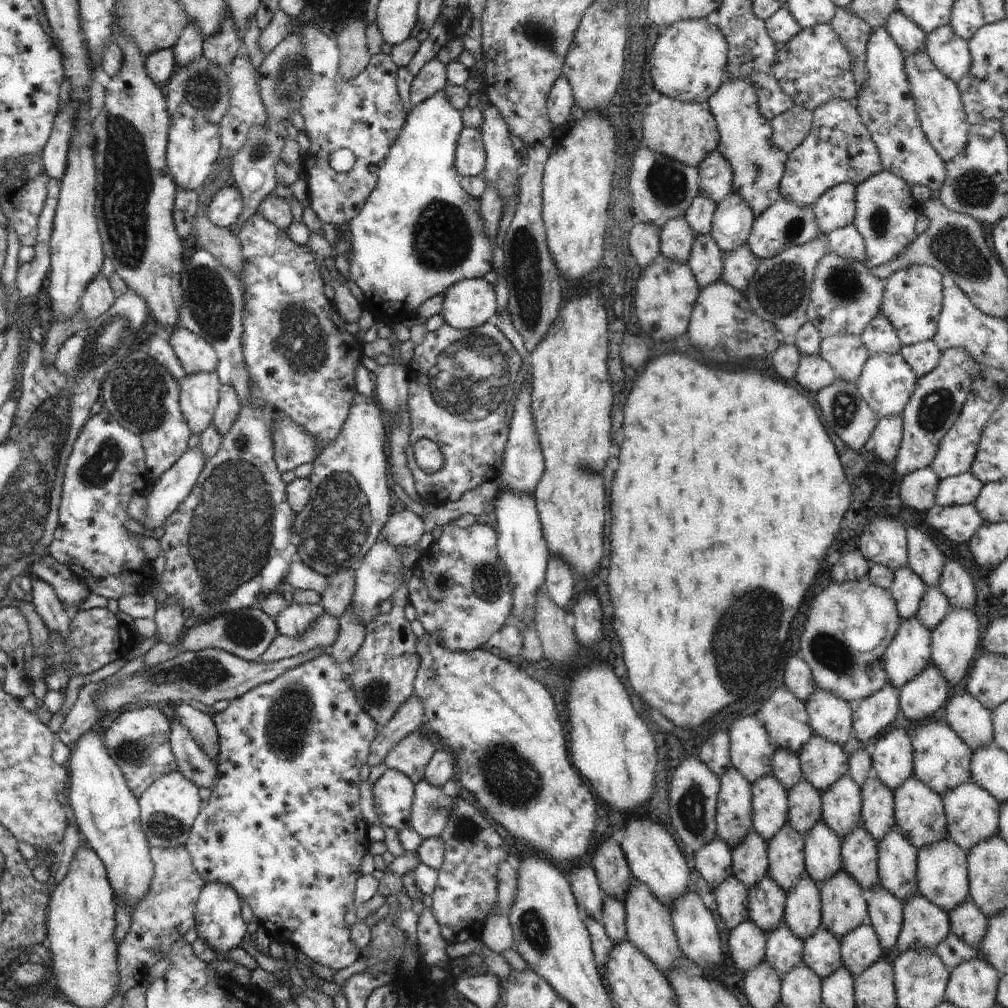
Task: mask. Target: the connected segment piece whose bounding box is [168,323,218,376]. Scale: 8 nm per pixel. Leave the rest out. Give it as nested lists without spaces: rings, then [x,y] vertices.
[[[179,323],[174,326],[168,344],[172,346],[178,361],[184,366],[186,375],[196,372],[217,372],[218,354],[216,350],[204,341],[204,338],[184,328]]]

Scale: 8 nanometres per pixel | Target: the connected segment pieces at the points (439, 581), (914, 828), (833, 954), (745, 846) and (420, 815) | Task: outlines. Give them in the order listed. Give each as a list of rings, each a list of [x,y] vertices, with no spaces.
[[[448,523],[441,526],[441,528],[443,531],[442,536],[438,538],[438,541],[434,541],[425,551],[422,552],[421,557],[415,562],[416,566],[412,567],[412,578],[418,576],[418,578],[422,580],[422,588],[418,588],[416,596],[422,598],[424,608],[418,606],[418,608],[414,609],[416,613],[418,613],[417,620],[422,623],[424,630],[426,630],[426,634],[440,632],[438,642],[440,642],[446,650],[450,650],[450,652],[466,652],[476,649],[487,649],[491,637],[500,632],[502,627],[506,625],[506,619],[510,615],[510,608],[512,608],[512,586],[510,586],[510,582],[508,582],[508,572],[506,572],[506,568],[504,568],[504,564],[502,564],[502,560],[500,560],[500,556],[498,556],[497,532],[494,532],[492,528],[489,528],[484,524],[478,523],[472,524],[472,526],[468,526],[467,528],[458,528],[458,526]]]
[[[915,775],[906,778],[904,784],[893,791],[893,802],[895,827],[898,828],[898,832],[902,832],[902,836],[908,838],[910,844],[914,844],[916,849],[946,838],[947,822],[942,797],[918,780]]]
[[[818,928],[810,938],[803,941],[803,964],[808,964],[812,972],[820,979],[830,976],[838,966],[841,966],[840,941],[826,928]]]
[[[750,831],[743,840],[731,848],[732,872],[742,884],[752,887],[768,875],[767,843]]]
[[[420,780],[415,785],[409,828],[423,839],[440,837],[448,822],[450,802],[440,786]]]

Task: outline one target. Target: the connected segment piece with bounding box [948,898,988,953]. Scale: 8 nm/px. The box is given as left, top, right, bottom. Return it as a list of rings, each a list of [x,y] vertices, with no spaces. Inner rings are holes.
[[[966,898],[948,914],[954,934],[979,953],[982,938],[988,930],[988,919],[984,912],[970,898]]]

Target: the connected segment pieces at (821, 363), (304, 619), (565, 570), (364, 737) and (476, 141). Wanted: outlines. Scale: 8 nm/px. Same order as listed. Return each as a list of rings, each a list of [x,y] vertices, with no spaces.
[[[820,354],[802,355],[794,379],[802,388],[819,392],[837,380],[832,366]]]
[[[287,604],[278,616],[273,618],[278,631],[284,636],[302,636],[314,620],[324,614],[324,608],[318,604]]]
[[[550,555],[543,587],[556,606],[568,611],[575,589],[572,568],[562,558]]]
[[[320,654],[280,674],[276,680],[252,688],[241,698],[232,700],[224,712],[214,713],[211,718],[219,738],[219,756],[216,761],[218,782],[211,789],[208,801],[203,804],[185,845],[194,870],[204,883],[222,882],[234,888],[250,906],[254,915],[260,919],[260,926],[264,927],[272,941],[289,945],[292,949],[299,949],[314,963],[335,971],[354,964],[359,960],[361,952],[350,938],[344,917],[354,905],[356,882],[362,876],[360,866],[364,856],[369,852],[370,844],[367,838],[368,826],[363,819],[359,804],[361,784],[359,773],[362,766],[367,763],[370,746],[379,730],[376,722],[358,704],[345,666],[338,664],[329,654]]]
[[[464,128],[455,149],[455,166],[459,176],[483,176],[486,152],[480,130]]]

